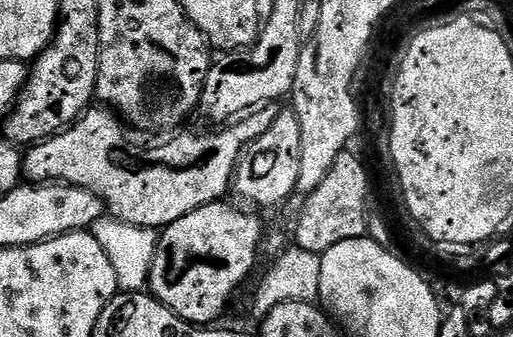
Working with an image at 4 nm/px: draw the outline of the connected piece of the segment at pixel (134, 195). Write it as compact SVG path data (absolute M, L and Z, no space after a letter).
M276 104L261 106L225 125L216 128L213 134L180 134L169 140L165 146L152 146L147 150L144 146L135 146L129 127L122 124L111 109L89 108L84 111L78 121L73 122L67 130L62 130L43 142L27 147L22 158L22 174L29 183L64 182L67 186L86 188L94 192L104 202L104 209L113 218L126 224L141 226L147 230L159 231L165 226L174 224L174 220L182 220L190 212L202 208L206 204L223 199L224 194L233 185L236 176L236 165L240 154L252 143L274 120L278 120L281 107Z

